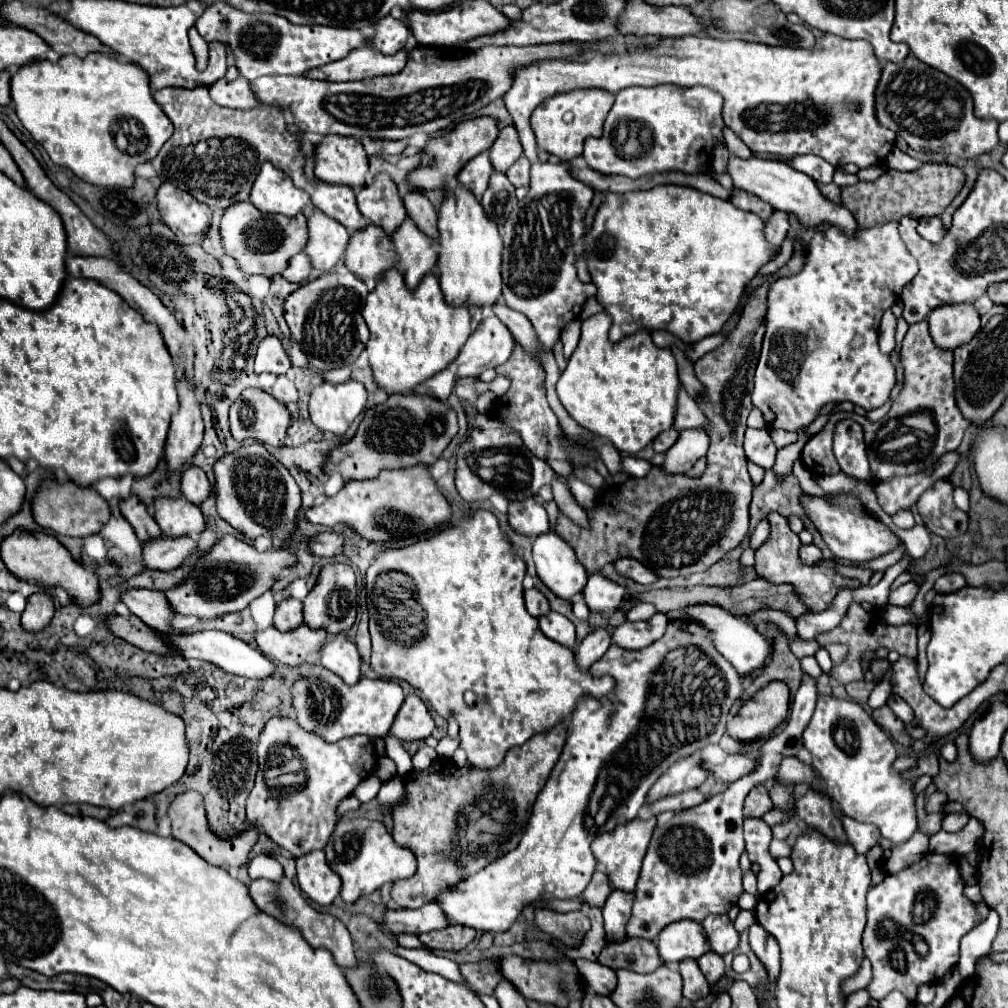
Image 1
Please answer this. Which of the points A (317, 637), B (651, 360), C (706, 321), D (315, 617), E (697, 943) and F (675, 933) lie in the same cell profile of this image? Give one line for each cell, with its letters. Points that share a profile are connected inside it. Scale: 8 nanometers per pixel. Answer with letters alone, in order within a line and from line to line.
A
B
C
D
E F

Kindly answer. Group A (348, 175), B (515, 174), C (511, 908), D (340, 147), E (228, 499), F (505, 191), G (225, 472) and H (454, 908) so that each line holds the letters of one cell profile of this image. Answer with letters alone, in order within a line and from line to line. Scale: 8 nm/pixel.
A D
B
C H
E G
F

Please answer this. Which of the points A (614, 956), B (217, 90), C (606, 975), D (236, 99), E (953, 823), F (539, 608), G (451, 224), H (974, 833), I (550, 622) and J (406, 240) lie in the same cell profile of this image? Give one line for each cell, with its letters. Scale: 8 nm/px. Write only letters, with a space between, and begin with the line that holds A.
A
B D
C
E
F
G
H
I
J

